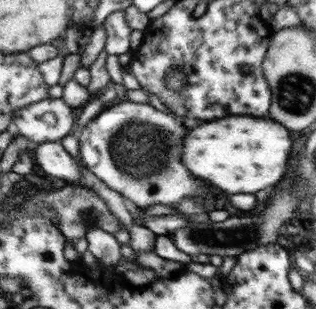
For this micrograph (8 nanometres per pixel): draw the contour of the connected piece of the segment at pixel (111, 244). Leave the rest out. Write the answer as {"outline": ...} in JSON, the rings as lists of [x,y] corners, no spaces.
{"outline":[[[97,225],[87,229],[86,239],[88,240],[89,252],[95,256],[98,264],[103,267],[106,265],[117,266],[120,260],[123,259],[117,239]]]}

